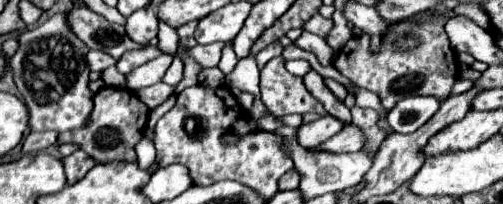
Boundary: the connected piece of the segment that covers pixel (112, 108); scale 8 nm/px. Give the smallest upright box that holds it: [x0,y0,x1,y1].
[57,87,149,163]

